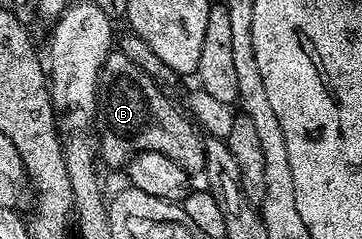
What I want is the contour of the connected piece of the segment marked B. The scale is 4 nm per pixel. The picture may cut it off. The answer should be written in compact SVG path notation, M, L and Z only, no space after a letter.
M118 49L108 54L100 67L94 116L96 135L100 138L98 155L103 166L105 163L108 169L120 169L137 152L157 151L177 162L186 172L203 172L204 139L201 132L193 125L189 116L183 110L180 112L156 87L159 87L157 80L134 65L130 57L126 57Z

